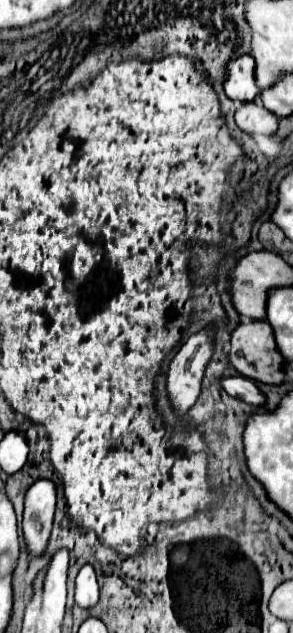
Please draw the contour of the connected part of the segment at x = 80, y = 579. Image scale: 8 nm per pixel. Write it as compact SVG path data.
M85 564L75 580L75 604L81 608L93 608L99 600L97 574L91 564Z

